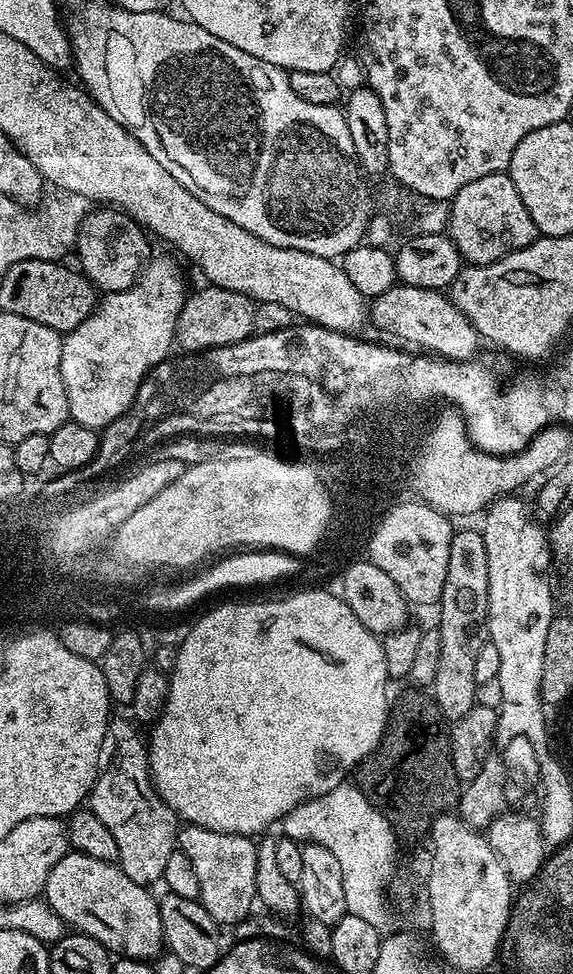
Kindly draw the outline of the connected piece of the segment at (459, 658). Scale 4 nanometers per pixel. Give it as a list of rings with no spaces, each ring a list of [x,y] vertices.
[[[464,528],[453,531],[450,542],[450,562],[444,571],[444,585],[438,601],[441,634],[441,657],[437,676],[430,692],[442,710],[445,721],[460,722],[469,715],[476,700],[478,685],[474,678],[474,661],[486,642],[488,631],[488,559],[483,531]]]

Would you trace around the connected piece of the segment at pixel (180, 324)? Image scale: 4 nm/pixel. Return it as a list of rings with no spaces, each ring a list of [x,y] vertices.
[[[204,286],[201,292],[196,292],[193,296],[191,293],[185,299],[178,314],[175,343],[181,344],[185,353],[205,352],[208,348],[238,343],[253,335],[256,309],[257,305],[246,294],[215,286]]]

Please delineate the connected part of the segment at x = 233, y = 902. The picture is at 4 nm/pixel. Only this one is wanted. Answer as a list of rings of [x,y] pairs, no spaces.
[[[184,824],[178,832],[178,848],[190,858],[194,870],[198,873],[199,901],[204,908],[216,919],[221,926],[231,926],[242,918],[246,918],[253,911],[252,904],[257,903],[256,883],[254,874],[257,873],[258,860],[256,858],[257,841],[251,836],[226,834],[218,830],[206,830],[197,824]]]

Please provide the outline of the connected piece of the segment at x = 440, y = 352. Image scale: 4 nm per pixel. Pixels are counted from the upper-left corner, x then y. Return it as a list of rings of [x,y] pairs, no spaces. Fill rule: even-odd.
[[[397,283],[375,297],[370,304],[370,320],[384,332],[405,340],[405,345],[417,344],[417,349],[448,360],[469,360],[481,351],[482,338],[471,322],[452,305],[443,291]]]

